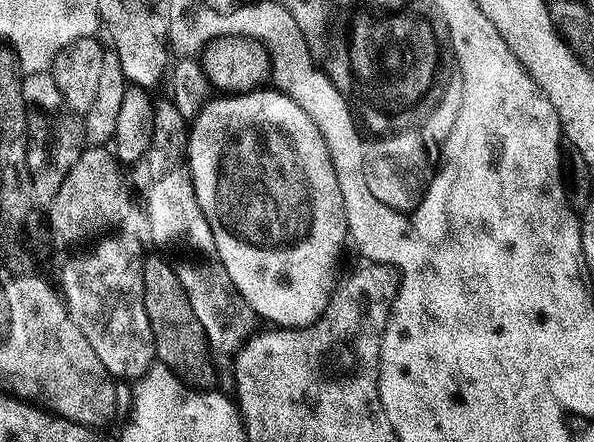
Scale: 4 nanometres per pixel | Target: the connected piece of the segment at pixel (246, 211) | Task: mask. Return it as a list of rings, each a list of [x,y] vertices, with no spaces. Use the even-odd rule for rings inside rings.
[[[261,88],[252,90],[248,94],[213,97],[202,108],[202,112],[198,112],[198,116],[191,119],[190,129],[186,135],[188,171],[192,177],[194,192],[198,196],[198,204],[210,224],[215,257],[220,265],[226,268],[226,272],[230,276],[234,288],[242,296],[242,300],[246,300],[246,304],[250,304],[257,319],[264,321],[265,318],[268,324],[276,328],[309,326],[310,323],[318,321],[337,285],[336,265],[340,262],[340,253],[344,250],[344,242],[346,246],[349,237],[342,188],[338,188],[338,176],[334,176],[334,164],[330,160],[326,140],[322,140],[322,132],[318,132],[314,120],[310,120],[310,116],[306,116],[306,112],[302,112],[302,108],[298,108],[298,104],[294,104],[294,100],[283,94],[281,90]]]

